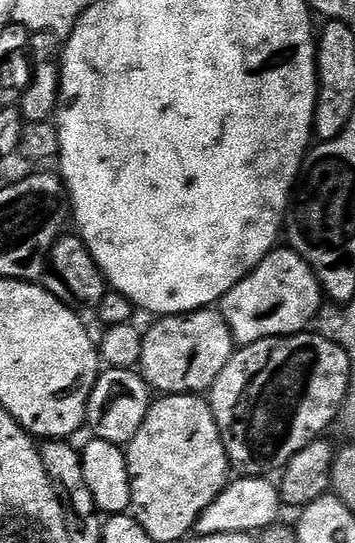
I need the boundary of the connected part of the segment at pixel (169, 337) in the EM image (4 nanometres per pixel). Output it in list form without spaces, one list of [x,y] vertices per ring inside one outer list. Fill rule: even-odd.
[[[205,309],[189,311],[187,315],[165,315],[153,323],[156,324],[149,331],[143,332],[142,357],[138,364],[139,374],[144,376],[144,382],[149,388],[160,395],[200,395],[211,392],[214,381],[218,381],[222,369],[226,369],[234,354],[232,334],[219,310]]]

